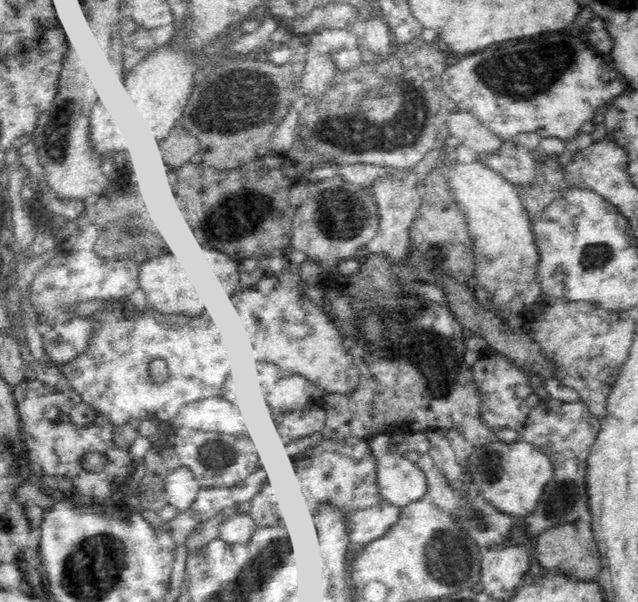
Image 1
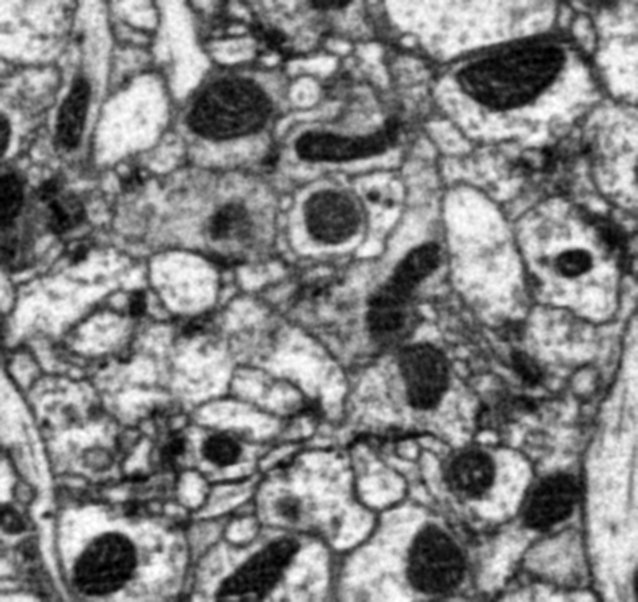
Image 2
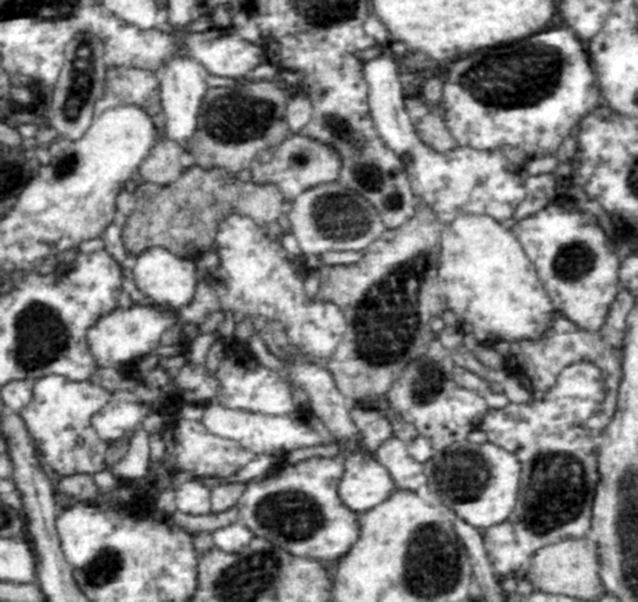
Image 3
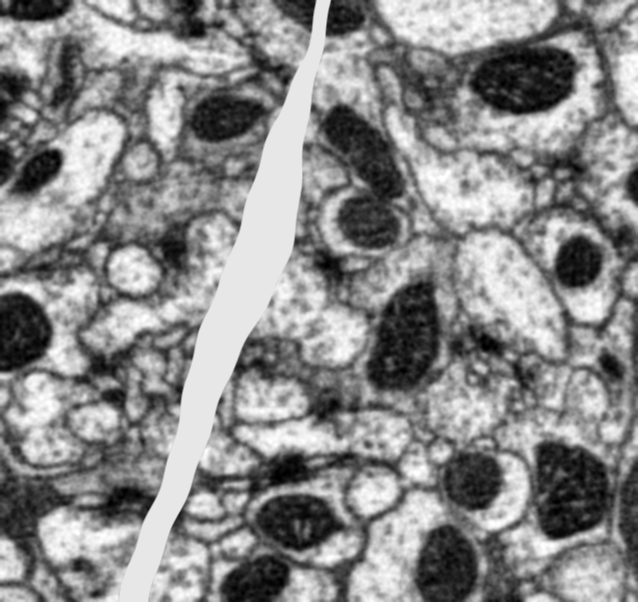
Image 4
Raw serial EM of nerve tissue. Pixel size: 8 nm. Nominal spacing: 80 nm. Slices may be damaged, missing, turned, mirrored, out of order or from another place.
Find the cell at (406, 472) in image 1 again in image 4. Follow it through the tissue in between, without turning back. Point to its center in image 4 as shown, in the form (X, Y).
(375, 489)

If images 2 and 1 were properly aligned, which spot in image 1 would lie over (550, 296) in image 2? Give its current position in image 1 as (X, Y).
(569, 289)

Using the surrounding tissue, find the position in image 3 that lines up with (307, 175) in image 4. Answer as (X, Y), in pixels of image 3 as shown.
(287, 170)

